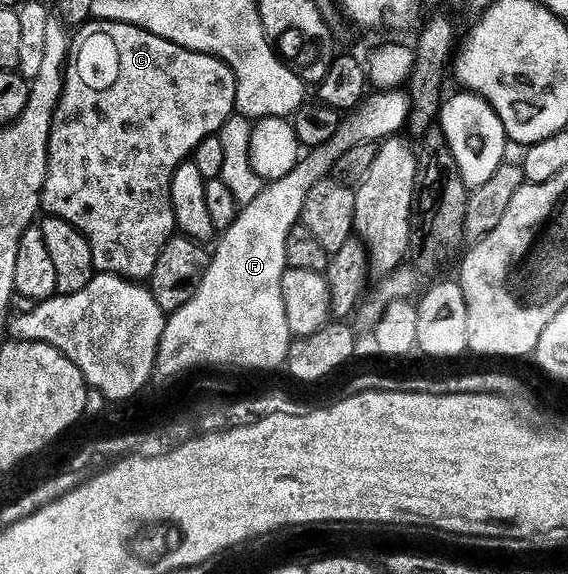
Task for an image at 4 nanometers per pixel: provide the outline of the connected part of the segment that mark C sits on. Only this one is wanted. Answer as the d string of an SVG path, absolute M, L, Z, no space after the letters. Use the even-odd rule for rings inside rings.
M90 20L80 27L71 38L71 57L65 74L65 91L59 108L53 117L53 127L49 137L49 167L45 177L45 187L41 193L41 210L46 215L67 220L91 244L94 271L102 274L115 274L131 282L144 283L155 272L163 248L175 237L177 221L171 200L171 184L175 172L193 157L193 153L203 144L205 138L217 136L227 120L237 110L237 77L233 66L226 59L212 52L200 54L183 48L163 36L155 36L138 26L126 22L98 22Z

